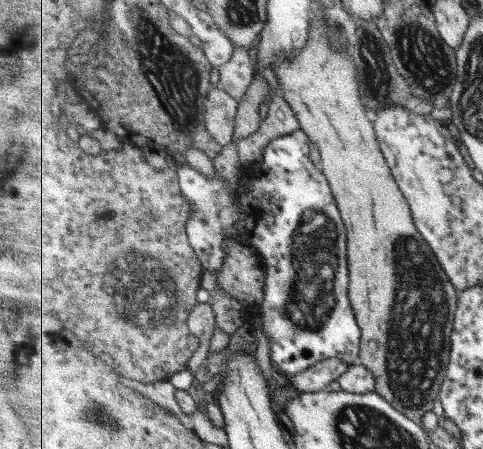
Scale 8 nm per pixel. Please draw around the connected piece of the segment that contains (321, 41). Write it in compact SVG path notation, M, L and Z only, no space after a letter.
M315 1L314 5L307 46L301 52L287 54L287 58L275 66L274 72L282 88L281 94L297 113L301 128L320 151L321 167L329 179L348 231L350 298L362 327L359 363L375 374L376 391L383 398L392 402L407 418L423 425L423 416L433 410L447 376L459 292L443 271L435 252L419 233L407 197L387 164L374 122L359 96L357 66L350 50L331 48L329 28L325 26L325 9L319 8Z

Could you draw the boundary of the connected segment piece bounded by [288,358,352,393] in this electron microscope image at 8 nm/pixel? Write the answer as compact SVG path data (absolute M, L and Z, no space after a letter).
M341 358L327 359L293 375L293 378L289 377L288 380L291 380L294 387L301 390L301 393L319 392L323 389L328 390L330 384L339 380L339 377L351 366Z

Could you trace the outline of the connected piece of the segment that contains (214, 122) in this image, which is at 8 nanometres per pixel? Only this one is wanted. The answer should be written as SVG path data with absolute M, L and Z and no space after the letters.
M219 85L211 88L207 95L205 124L222 145L233 142L239 105L240 102Z

